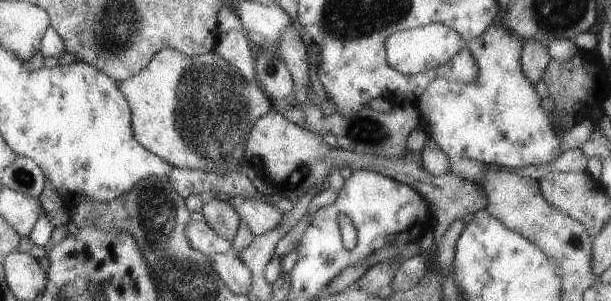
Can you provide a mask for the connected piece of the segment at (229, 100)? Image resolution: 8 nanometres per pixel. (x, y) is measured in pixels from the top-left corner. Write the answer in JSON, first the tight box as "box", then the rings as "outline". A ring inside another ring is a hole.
{"box":[119,47,274,174],"outline":[[[166,47],[140,72],[119,82],[119,87],[129,102],[134,138],[147,151],[159,156],[170,166],[198,171],[222,174],[234,171],[242,162],[245,142],[254,123],[274,108],[272,100],[263,93],[258,84],[248,84],[215,50],[191,57]]]}

